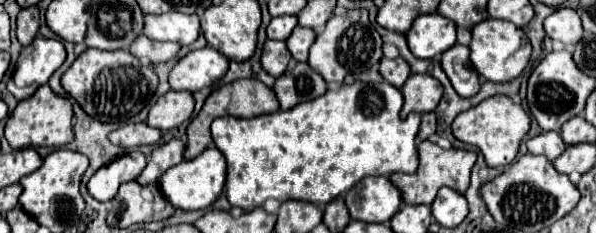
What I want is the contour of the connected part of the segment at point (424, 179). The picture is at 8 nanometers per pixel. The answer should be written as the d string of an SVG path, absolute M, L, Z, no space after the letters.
M421 141L419 147L419 167L413 175L407 175L407 173L393 173L389 177L389 181L401 191L403 195L403 201L409 203L409 205L431 205L437 191L441 187L451 187L459 193L465 193L467 191L467 185L469 185L469 173L471 173L471 167L475 165L475 159L477 155L473 151L463 151L463 149L441 149L439 145L431 143L431 141Z

